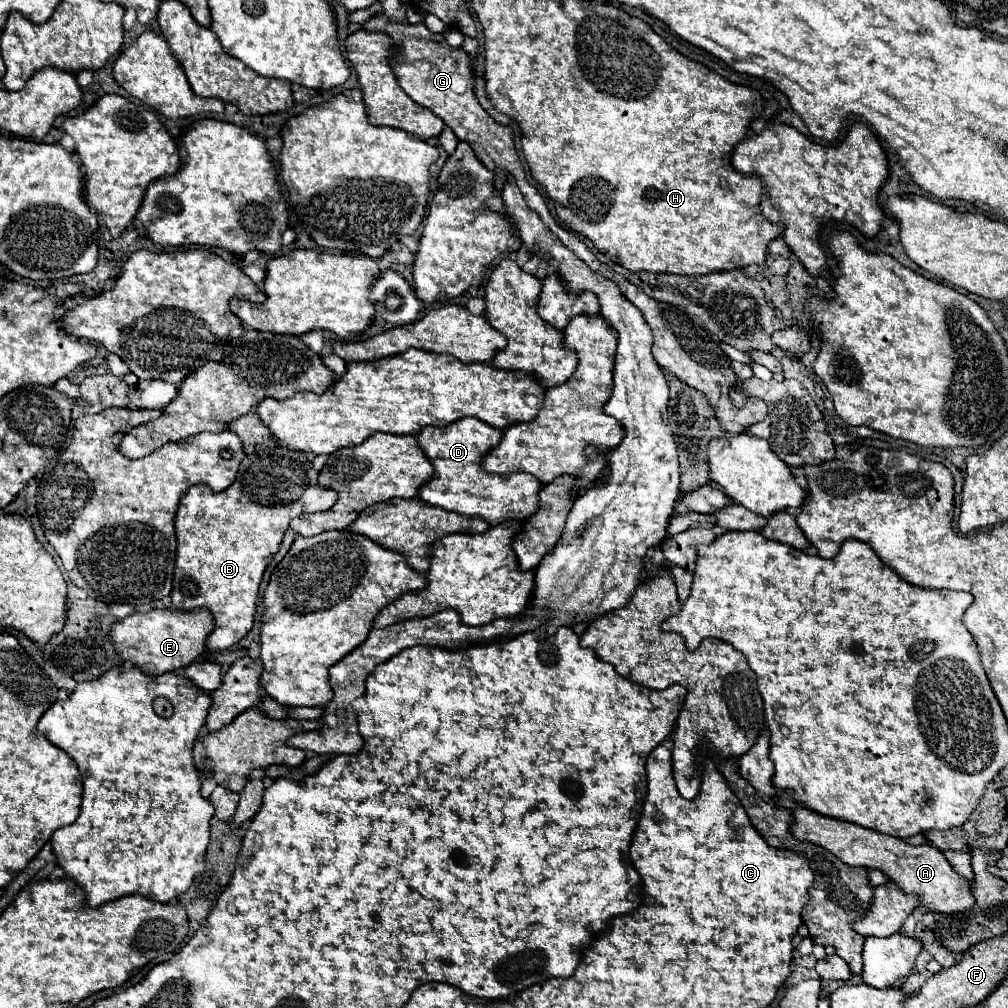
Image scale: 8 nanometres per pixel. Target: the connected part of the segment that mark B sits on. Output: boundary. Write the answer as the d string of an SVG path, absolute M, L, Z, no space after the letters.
M274 447L270 449L270 455L258 455L258 453L248 455L240 463L240 471L234 485L222 493L212 493L208 485L192 485L186 491L186 495L180 499L180 507L176 513L178 553L174 569L172 607L174 609L206 607L212 611L216 625L208 637L208 649L214 651L228 649L236 645L252 629L262 575L270 565L272 557L278 553L284 533L290 525L290 519L302 513L328 511L336 501L338 501L336 491L318 485L318 471L312 467L310 457L306 453L288 447Z

